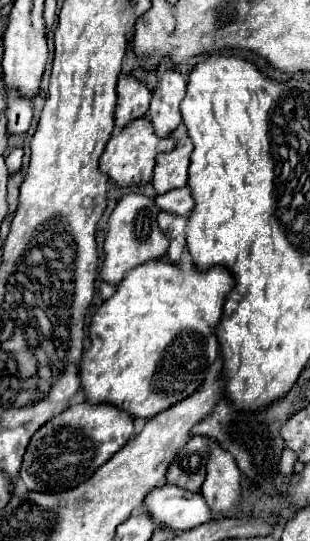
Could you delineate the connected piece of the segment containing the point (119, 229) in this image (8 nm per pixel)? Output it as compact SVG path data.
M129 192L117 202L117 206L109 218L109 232L107 232L107 240L105 240L105 260L103 260L103 268L101 268L101 278L105 282L117 286L123 280L127 270L131 270L147 260L167 254L169 240L167 240L167 234L163 234L163 230L157 226L159 212L161 210L155 204L155 200L145 194L139 194L139 192Z

